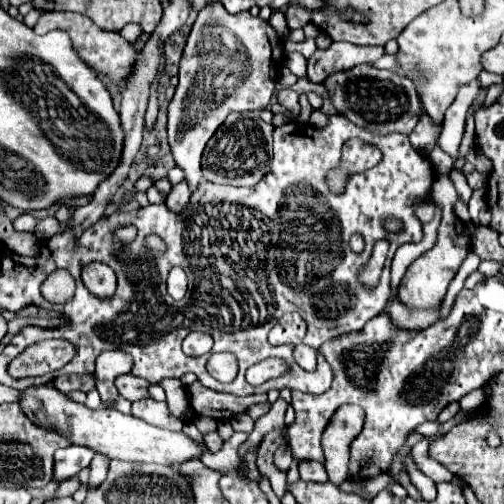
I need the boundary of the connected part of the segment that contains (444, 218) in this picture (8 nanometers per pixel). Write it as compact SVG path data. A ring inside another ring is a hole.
M437 175L435 177L435 183L433 183L433 191L431 191L431 201L441 207L441 225L439 225L439 231L437 231L437 241L435 245L425 251L421 257L417 257L409 267L407 267L407 273L405 277L401 279L401 285L399 285L399 293L397 297L409 305L409 307L435 307L443 301L445 293L447 293L447 287L451 283L451 279L457 275L461 263L465 261L469 249L471 249L471 243L469 243L469 237L465 233L465 225L463 221L455 215L455 203L457 203L457 191L449 179L449 175Z

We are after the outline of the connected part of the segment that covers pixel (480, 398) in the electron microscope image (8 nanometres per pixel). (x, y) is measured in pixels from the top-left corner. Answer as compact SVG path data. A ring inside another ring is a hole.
M479 388L463 396L459 400L461 409L464 411L468 411L468 410L474 410L479 406L482 406L482 404L485 401L484 392L485 392L484 388Z

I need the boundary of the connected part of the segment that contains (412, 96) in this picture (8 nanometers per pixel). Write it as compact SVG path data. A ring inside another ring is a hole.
M369 63L357 65L349 71L337 71L323 81L331 103L335 105L337 113L345 115L357 127L375 133L375 135L389 135L389 133L403 133L411 135L419 115L421 103L415 91L411 91L411 81L393 71L381 71L371 67Z

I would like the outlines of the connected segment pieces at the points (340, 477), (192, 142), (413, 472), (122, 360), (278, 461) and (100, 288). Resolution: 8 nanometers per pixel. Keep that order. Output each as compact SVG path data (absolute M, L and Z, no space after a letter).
M357 405L339 407L323 433L325 469L333 485L341 485L347 479L349 443L361 433L365 413Z
M219 1L199 11L179 61L179 85L169 103L167 125L175 165L185 173L191 193L197 191L203 177L201 155L211 135L229 113L267 107L275 91L283 57L285 49L269 21L251 17L249 13L231 15Z
M407 457L405 467L407 467L407 473L409 473L411 483L419 489L419 493L423 495L423 499L425 499L425 501L433 501L435 495L437 495L437 485L435 485L429 477L421 475L421 471L417 471L417 467L415 467L415 463L413 463L411 457Z
M103 351L97 359L97 391L105 407L113 405L119 399L119 391L115 387L115 379L121 373L129 373L133 359L123 351Z
M281 445L277 451L275 451L275 467L281 469L281 471L287 471L289 465L291 465L291 449L289 445Z
M89 263L83 267L83 283L85 287L99 299L109 299L115 295L117 289L117 275L109 265L103 263Z

